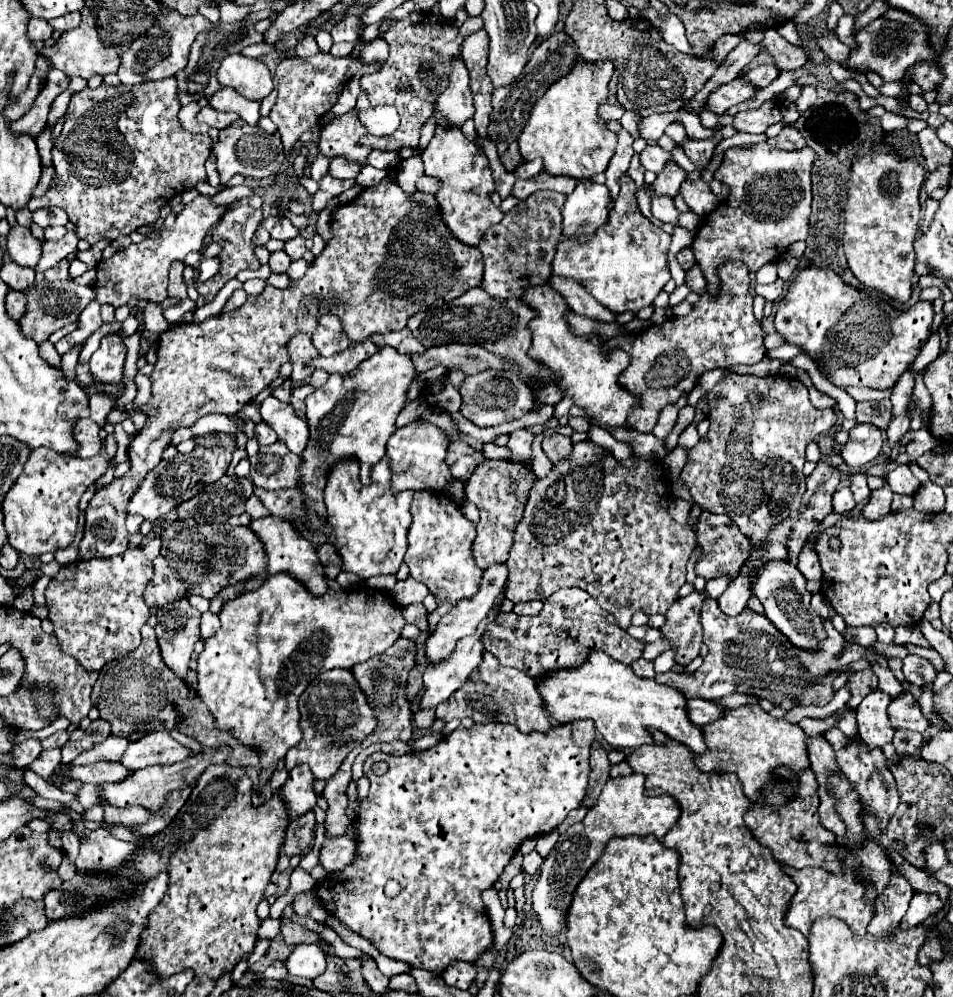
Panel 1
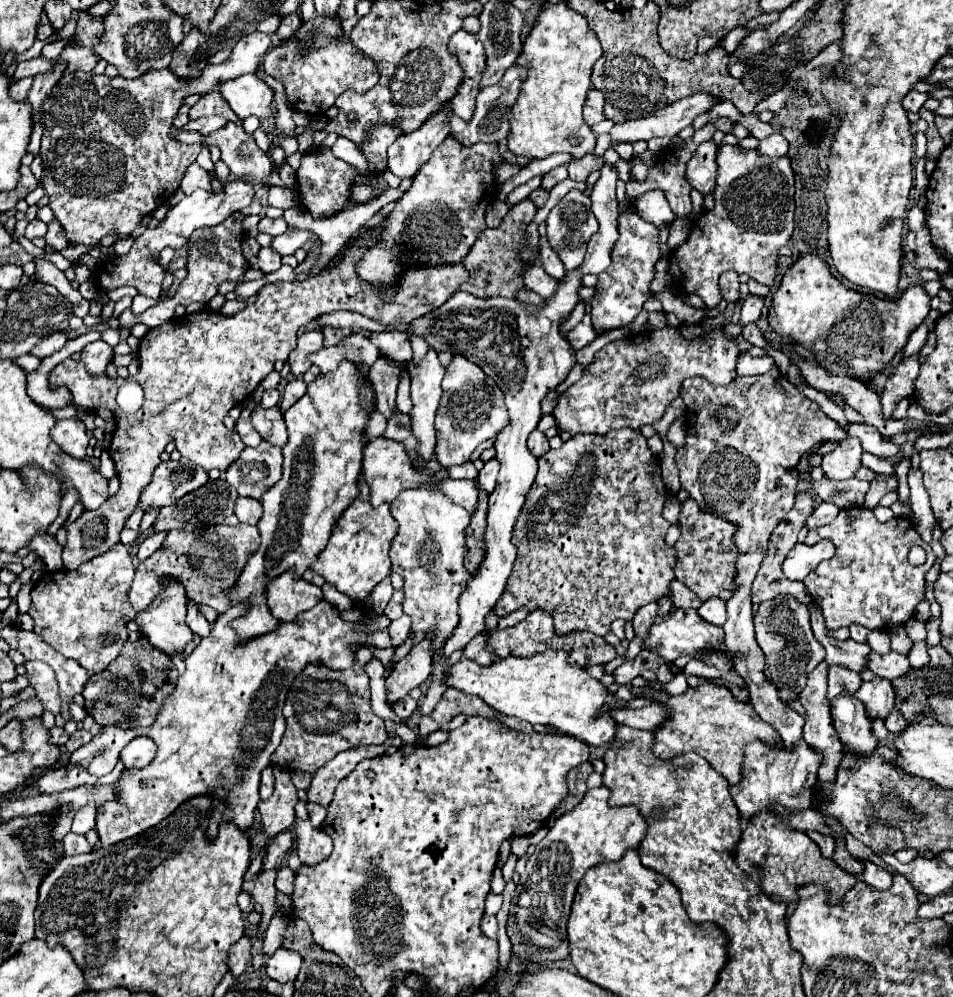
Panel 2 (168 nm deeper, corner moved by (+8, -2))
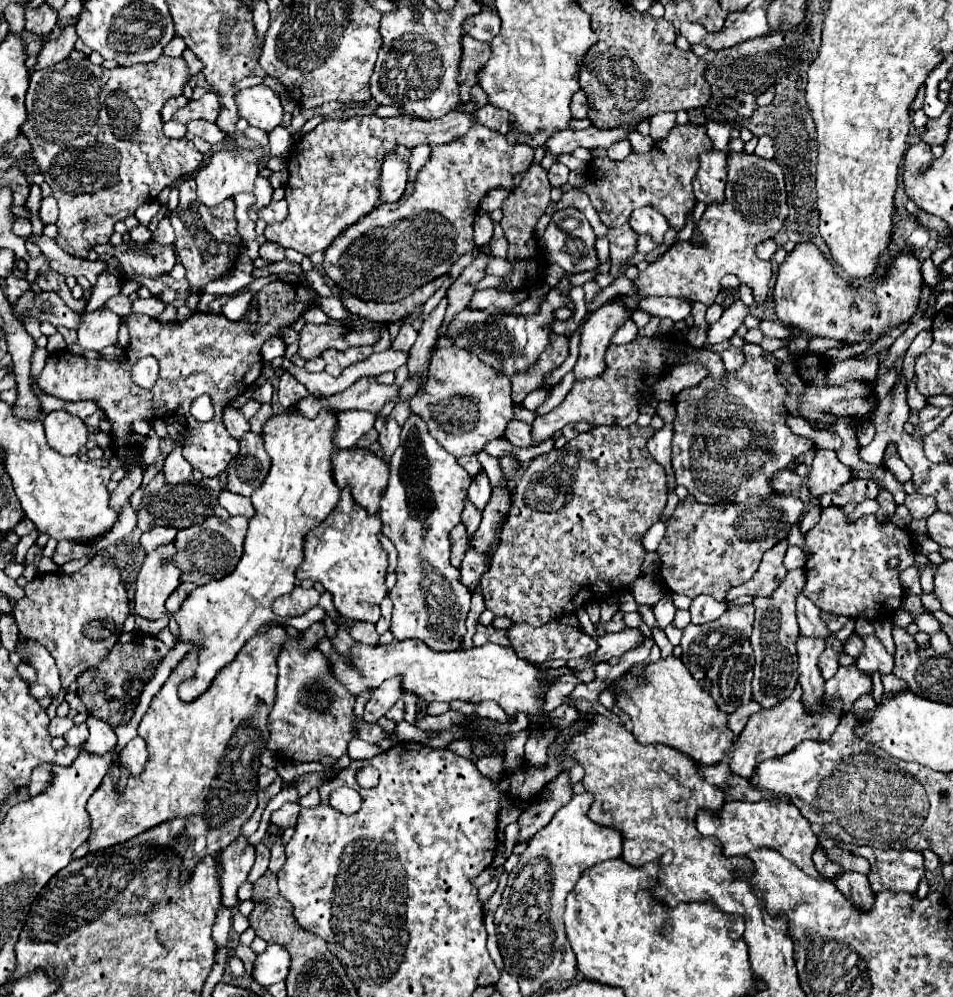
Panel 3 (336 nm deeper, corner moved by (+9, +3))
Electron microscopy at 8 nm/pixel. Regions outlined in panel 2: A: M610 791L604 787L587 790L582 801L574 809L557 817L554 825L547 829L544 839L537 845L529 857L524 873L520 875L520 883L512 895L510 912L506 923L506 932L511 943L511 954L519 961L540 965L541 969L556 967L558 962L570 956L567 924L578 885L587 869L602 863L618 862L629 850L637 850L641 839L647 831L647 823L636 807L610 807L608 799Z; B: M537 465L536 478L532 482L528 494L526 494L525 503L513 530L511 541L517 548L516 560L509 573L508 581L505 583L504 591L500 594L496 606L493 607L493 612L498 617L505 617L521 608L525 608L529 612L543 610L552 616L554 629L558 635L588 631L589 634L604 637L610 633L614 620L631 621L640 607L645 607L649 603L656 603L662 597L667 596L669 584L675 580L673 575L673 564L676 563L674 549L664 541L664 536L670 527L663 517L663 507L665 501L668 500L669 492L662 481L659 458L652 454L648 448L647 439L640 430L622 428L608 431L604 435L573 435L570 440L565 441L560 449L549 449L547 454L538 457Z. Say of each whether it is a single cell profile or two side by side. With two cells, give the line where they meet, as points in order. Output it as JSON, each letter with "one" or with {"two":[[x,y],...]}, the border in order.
{"A":"one","B":"one"}

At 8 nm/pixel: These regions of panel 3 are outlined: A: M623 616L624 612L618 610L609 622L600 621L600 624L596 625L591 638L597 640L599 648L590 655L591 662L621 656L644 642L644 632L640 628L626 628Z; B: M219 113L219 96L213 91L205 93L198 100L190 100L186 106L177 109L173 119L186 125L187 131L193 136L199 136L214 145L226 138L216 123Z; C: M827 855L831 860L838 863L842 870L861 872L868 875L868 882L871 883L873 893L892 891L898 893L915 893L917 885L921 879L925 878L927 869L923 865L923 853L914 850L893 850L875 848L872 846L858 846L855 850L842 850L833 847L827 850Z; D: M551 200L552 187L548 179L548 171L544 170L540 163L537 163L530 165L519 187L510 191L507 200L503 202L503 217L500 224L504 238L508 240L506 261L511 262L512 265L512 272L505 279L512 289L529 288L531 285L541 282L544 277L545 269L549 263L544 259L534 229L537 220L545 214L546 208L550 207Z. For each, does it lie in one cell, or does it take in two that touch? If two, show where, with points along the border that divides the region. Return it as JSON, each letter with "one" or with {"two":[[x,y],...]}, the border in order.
{"A":{"two":[[625,627],[614,633],[605,633],[596,639]]},"B":{"two":[[215,123],[206,119],[196,118],[191,119],[186,125]]},"C":{"two":[[851,852],[863,856],[868,861],[870,864],[868,874]]},"D":"one"}

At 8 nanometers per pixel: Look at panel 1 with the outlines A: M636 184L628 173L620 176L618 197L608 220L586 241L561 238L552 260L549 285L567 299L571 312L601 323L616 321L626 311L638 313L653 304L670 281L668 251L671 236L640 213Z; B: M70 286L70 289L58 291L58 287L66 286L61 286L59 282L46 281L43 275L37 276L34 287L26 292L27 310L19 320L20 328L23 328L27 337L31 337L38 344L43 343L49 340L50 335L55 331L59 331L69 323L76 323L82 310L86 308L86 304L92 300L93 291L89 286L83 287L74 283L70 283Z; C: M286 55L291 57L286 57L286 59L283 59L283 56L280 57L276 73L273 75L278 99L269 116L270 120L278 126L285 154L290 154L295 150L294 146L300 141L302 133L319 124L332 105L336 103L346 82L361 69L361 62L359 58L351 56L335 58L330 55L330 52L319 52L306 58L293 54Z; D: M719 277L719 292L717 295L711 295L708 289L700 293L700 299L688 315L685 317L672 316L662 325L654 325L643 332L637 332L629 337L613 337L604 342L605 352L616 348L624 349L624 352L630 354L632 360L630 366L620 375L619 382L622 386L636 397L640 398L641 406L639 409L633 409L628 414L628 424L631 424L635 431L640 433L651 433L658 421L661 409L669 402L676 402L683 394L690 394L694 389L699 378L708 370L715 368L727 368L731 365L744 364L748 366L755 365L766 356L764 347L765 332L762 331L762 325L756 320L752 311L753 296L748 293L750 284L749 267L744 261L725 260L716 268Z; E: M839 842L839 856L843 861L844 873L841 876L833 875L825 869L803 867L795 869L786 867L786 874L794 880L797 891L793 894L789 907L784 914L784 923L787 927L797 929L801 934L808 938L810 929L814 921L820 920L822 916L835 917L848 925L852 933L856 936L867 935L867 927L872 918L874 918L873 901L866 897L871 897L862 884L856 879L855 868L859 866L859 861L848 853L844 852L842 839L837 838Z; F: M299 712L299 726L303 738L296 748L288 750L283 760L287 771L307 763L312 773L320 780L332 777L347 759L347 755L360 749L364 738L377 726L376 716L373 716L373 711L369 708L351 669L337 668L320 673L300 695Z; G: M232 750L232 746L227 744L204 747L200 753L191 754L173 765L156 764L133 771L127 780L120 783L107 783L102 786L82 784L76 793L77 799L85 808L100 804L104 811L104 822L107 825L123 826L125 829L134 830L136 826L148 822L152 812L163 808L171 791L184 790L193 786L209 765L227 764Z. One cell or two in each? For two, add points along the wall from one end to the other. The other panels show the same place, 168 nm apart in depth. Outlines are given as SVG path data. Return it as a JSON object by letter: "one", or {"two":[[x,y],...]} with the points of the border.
{"A":{"two":[[551,276],[563,276],[566,279],[574,280],[605,307],[618,314]]},"B":"one","C":"one","D":"one","E":"one","F":"one","G":{"two":[[99,803],[102,798],[119,807],[140,804],[151,812]]}}

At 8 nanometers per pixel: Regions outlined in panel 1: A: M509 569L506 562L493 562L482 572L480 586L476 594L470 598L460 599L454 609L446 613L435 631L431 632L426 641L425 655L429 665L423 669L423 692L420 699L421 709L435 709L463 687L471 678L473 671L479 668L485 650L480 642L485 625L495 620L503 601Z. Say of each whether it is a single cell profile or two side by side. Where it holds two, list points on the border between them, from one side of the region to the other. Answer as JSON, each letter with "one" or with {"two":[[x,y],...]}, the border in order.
{"A":{"two":[[502,597],[476,630],[472,634],[464,636],[446,658],[429,664]]}}

